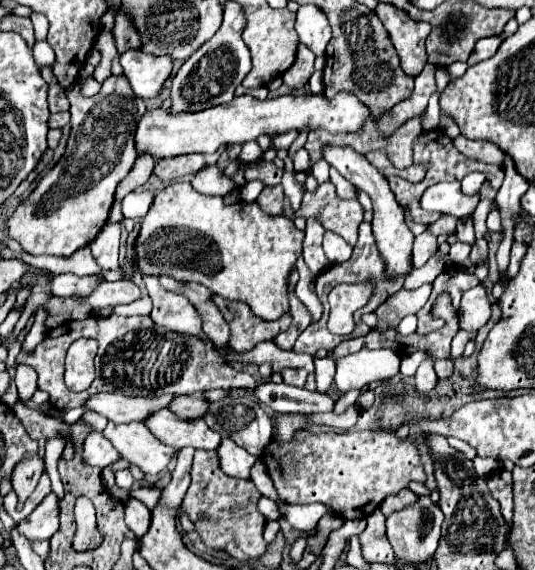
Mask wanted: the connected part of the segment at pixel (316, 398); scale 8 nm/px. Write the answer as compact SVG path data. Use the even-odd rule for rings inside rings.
M269 381L259 385L253 393L275 413L327 413L335 407L335 399L327 393L307 391L287 383Z

